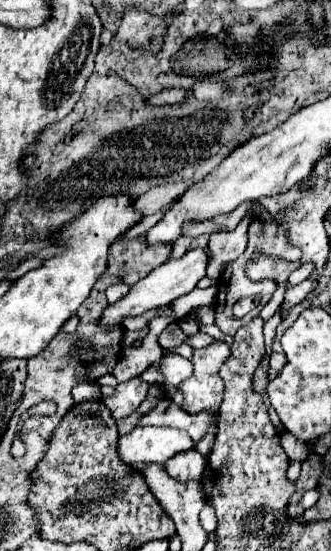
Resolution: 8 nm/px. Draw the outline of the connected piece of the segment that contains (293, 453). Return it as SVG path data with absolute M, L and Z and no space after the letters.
M287 431L281 433L281 445L291 461L305 461L311 455L311 449L305 443L295 441L295 437L291 437Z

